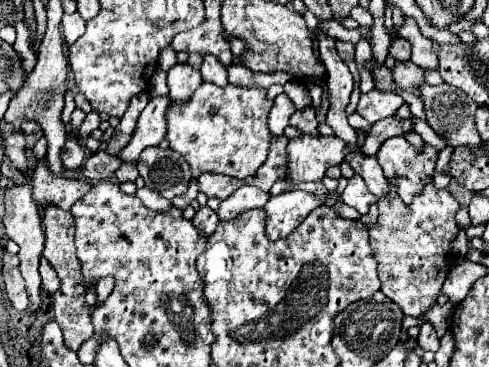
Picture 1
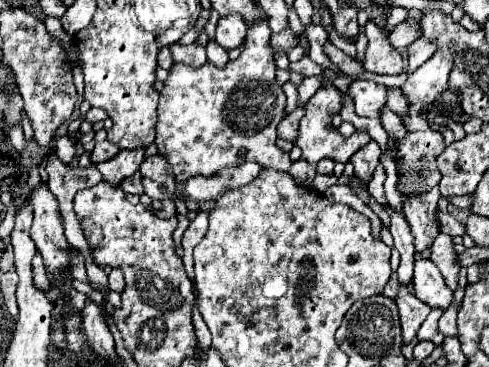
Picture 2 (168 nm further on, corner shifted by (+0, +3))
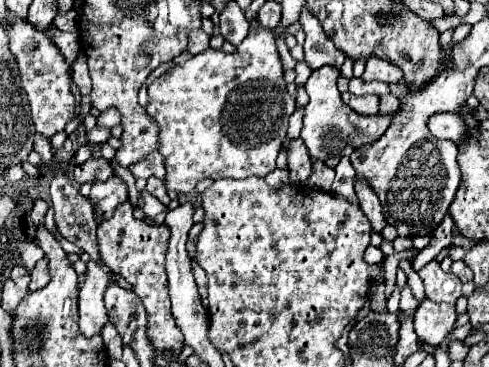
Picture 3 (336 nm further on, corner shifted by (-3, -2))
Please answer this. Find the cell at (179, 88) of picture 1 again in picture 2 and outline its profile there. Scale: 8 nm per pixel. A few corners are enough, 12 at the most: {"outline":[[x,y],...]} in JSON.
{"outline":[[174,43],[174,63],[200,67],[206,63],[204,47]]}

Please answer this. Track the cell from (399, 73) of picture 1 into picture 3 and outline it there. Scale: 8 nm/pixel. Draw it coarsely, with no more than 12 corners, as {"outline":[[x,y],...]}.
{"outline":[[369,58],[363,82],[397,84],[403,72],[395,64]]}

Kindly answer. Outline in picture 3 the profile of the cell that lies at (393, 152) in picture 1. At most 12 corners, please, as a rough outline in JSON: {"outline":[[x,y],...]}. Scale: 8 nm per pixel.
{"outline":[[431,260],[419,272],[433,302],[455,306],[461,282]]}

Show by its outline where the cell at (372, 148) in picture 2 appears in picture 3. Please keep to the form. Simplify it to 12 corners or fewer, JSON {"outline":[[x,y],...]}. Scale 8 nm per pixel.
{"outline":[[357,182],[359,206],[371,222],[371,230],[381,232],[383,212],[379,198]]}

